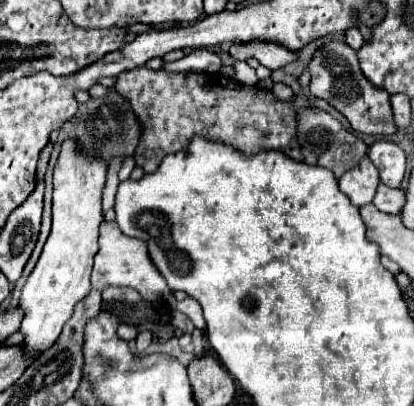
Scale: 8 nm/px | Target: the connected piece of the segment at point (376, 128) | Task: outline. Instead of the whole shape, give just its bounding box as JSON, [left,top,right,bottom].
[309,41,397,135]

